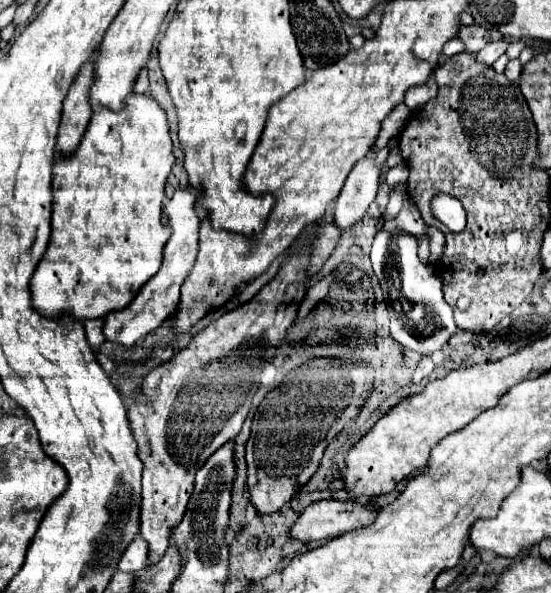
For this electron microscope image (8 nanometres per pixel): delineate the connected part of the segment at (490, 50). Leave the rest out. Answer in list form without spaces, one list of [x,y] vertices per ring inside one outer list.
[[[506,39],[488,43],[488,45],[478,53],[478,59],[480,59],[480,61],[490,61],[490,63],[494,63],[506,49],[508,49],[508,41],[506,41]]]

